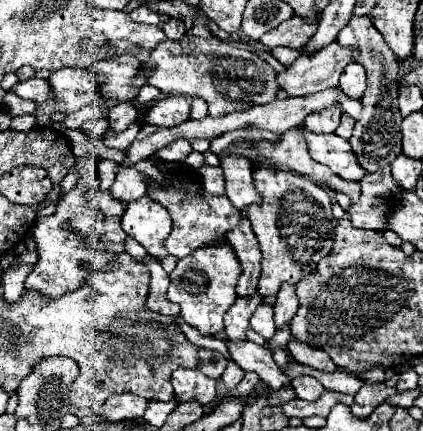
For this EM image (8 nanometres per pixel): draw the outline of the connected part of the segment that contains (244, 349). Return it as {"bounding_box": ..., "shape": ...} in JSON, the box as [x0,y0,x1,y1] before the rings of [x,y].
{"bounding_box":[225,341,289,391],"shape":[[[225,341],[231,361],[235,361],[243,371],[253,371],[259,375],[261,383],[269,385],[273,391],[281,389],[281,385],[287,385],[289,379],[285,373],[277,367],[277,363],[271,357],[271,351],[267,347],[261,347],[251,341]]]}

